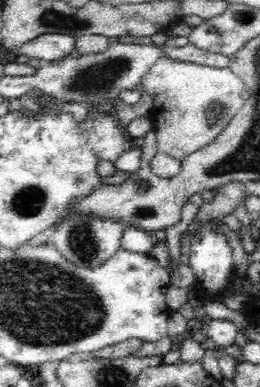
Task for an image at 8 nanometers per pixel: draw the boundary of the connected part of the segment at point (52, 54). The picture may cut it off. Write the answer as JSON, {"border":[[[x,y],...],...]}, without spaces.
{"border":[[[44,34],[34,41],[24,43],[18,53],[29,60],[39,59],[43,63],[59,60],[75,49],[75,39],[71,35]]]}

